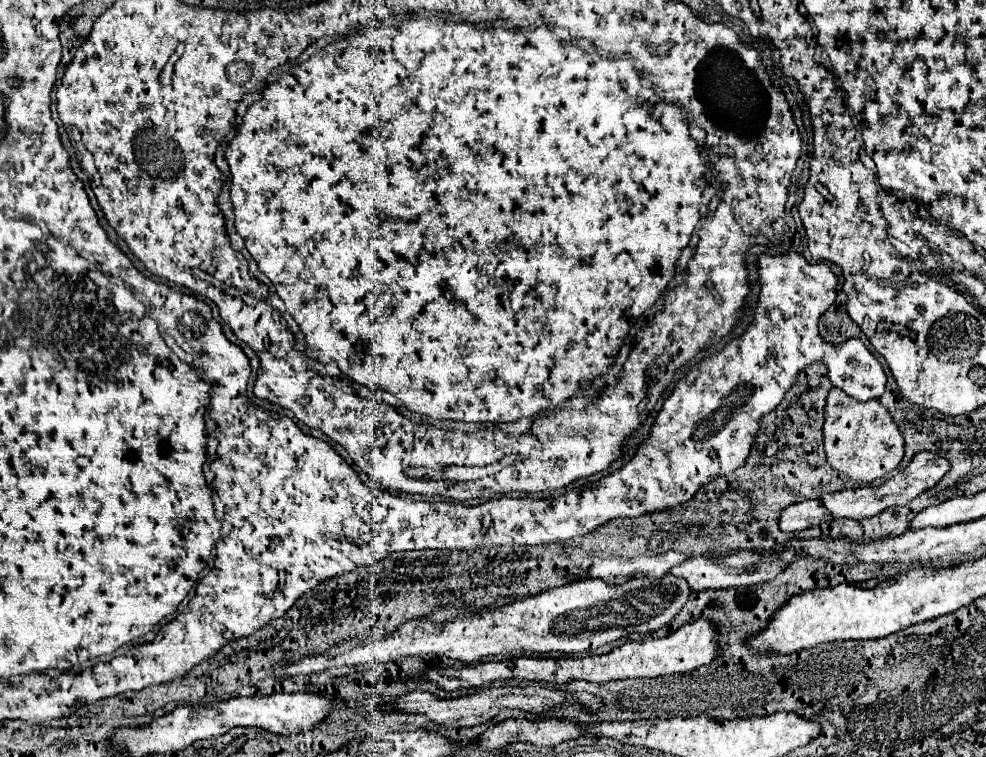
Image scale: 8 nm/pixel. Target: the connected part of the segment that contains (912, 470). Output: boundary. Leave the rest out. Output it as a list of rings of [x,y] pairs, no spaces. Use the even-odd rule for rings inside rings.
[[[917,452],[911,462],[907,464],[905,470],[895,472],[885,484],[875,486],[875,488],[849,488],[849,490],[841,490],[841,492],[831,492],[825,494],[821,498],[821,504],[831,512],[833,518],[855,518],[855,520],[863,520],[863,518],[873,518],[875,514],[883,512],[885,508],[891,506],[905,506],[909,500],[917,498],[921,492],[933,488],[949,470],[949,462],[933,452]]]

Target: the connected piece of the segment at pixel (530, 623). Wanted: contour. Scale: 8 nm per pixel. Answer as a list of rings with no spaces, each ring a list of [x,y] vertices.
[[[673,574],[663,576],[661,580],[651,580],[647,576],[633,578],[627,584],[621,586],[607,586],[603,580],[581,580],[571,582],[561,588],[553,588],[547,592],[541,592],[531,598],[517,600],[515,604],[501,608],[497,612],[483,612],[479,616],[459,616],[453,622],[429,622],[429,620],[409,620],[401,624],[393,632],[405,632],[405,656],[421,656],[421,654],[435,654],[435,656],[449,656],[451,660],[459,660],[465,664],[479,662],[483,656],[499,656],[509,654],[515,650],[529,650],[529,652],[585,652],[595,650],[607,642],[613,642],[621,636],[627,636],[631,632],[653,632],[661,626],[667,626],[673,616],[681,610],[681,606],[687,602],[687,596],[691,594],[689,584],[683,578],[677,578]]]

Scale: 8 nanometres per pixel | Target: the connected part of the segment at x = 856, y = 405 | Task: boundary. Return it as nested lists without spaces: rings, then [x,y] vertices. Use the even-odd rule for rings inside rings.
[[[833,388],[827,396],[823,444],[831,468],[865,484],[885,478],[903,458],[903,436],[881,402],[851,400],[851,396],[845,396],[845,392],[839,392],[839,388]]]

